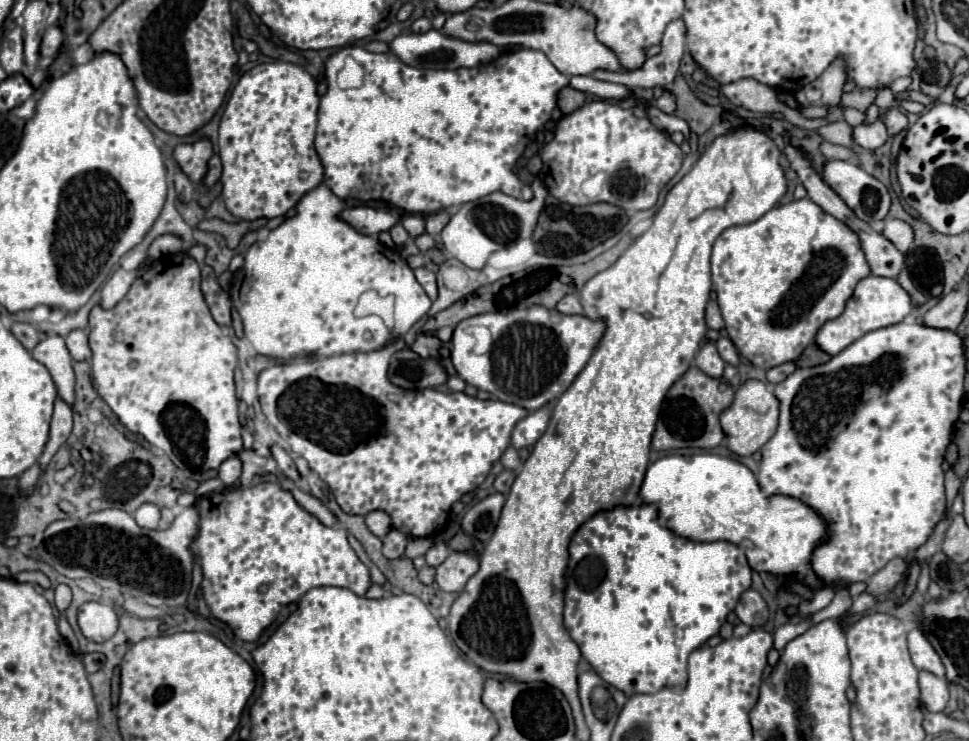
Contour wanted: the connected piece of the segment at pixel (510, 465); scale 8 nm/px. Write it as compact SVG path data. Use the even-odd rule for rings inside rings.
M510 446L510 448L508 448L504 454L502 454L500 462L502 462L502 466L504 466L504 468L518 472L518 470L520 470L520 458L518 458L518 450L516 450L514 446Z

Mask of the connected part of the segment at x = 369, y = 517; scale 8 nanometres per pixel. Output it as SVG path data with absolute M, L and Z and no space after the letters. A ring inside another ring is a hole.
M374 510L374 512L366 514L366 526L372 534L376 534L378 538L384 538L390 532L392 522L390 522L390 516L384 510Z

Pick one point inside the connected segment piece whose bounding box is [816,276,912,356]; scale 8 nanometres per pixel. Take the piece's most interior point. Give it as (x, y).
(877, 302)

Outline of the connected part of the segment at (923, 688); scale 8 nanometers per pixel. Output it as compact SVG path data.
M920 670L920 700L928 712L942 712L948 704L948 682L926 670Z

